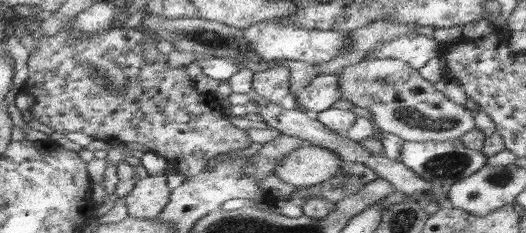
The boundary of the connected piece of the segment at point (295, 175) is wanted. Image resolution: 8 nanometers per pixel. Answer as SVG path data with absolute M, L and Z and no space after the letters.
M307 144L284 156L274 171L280 179L299 189L309 188L334 178L342 170L342 161L332 149Z

